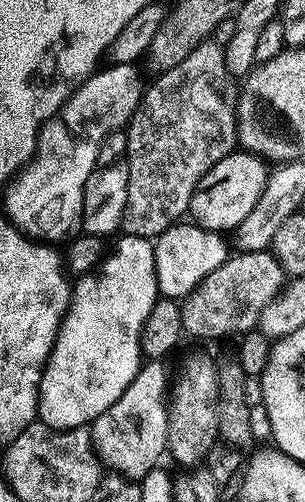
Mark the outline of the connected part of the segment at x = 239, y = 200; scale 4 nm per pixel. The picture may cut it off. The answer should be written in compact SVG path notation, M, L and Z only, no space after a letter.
M234 151L219 159L195 187L191 195L188 216L203 229L214 231L236 230L247 219L251 207L259 199L265 186L267 165L257 154L248 151Z

